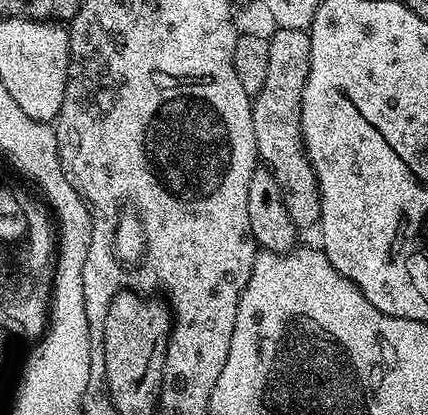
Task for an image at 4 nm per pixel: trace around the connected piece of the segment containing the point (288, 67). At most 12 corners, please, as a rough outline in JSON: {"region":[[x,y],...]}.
{"region":[[303,30],[268,35],[252,95],[257,157],[298,231],[321,221],[321,186],[301,135],[311,68]]}

